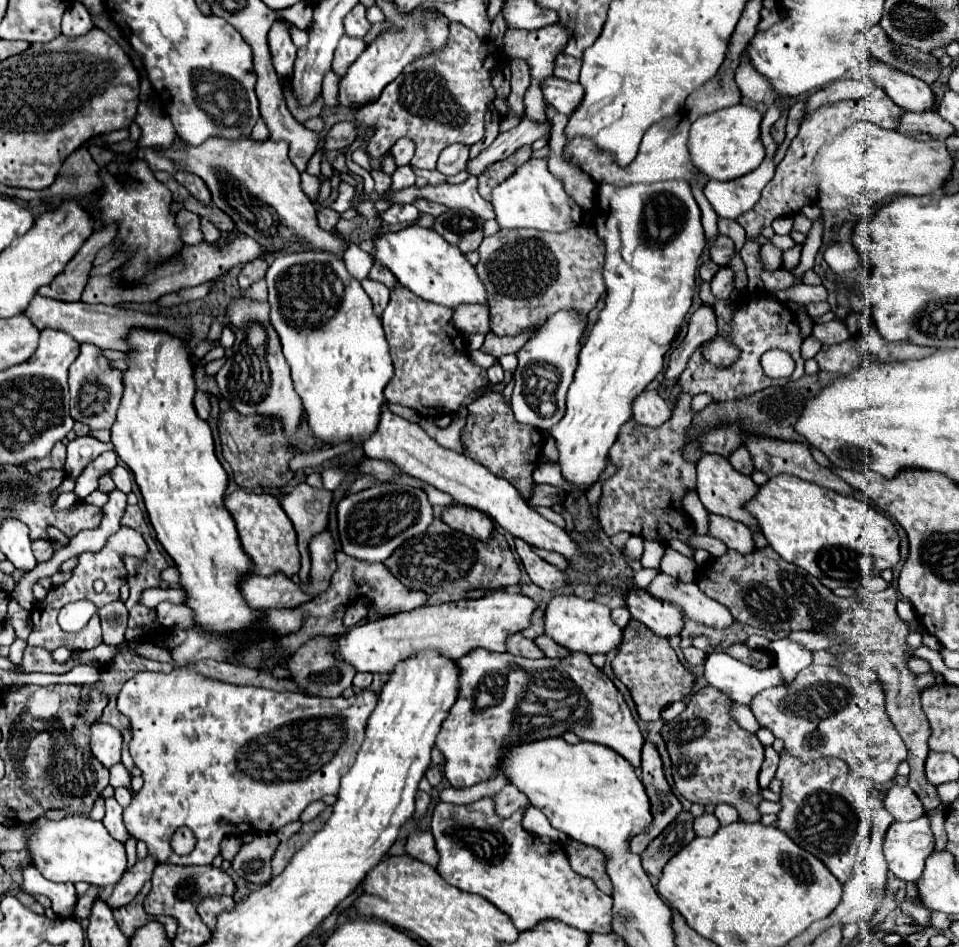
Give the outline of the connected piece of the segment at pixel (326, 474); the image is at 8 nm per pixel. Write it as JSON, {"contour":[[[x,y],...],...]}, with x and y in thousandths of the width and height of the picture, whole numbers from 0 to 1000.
{"contour":[[[350,493],[336,497],[336,510],[338,510],[338,516],[342,516],[342,518],[348,518],[357,506],[359,506],[359,497],[355,497]]]}

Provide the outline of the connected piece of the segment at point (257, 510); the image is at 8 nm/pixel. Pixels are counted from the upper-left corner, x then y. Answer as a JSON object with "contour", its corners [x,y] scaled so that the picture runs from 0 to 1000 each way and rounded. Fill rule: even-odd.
{"contour":[[[246,516],[244,521],[234,525],[234,533],[246,552],[252,580],[261,588],[261,592],[265,595],[267,605],[282,607],[282,605],[294,603],[300,609],[311,605],[313,584],[309,578],[309,561],[286,523],[261,521],[254,516]]]}

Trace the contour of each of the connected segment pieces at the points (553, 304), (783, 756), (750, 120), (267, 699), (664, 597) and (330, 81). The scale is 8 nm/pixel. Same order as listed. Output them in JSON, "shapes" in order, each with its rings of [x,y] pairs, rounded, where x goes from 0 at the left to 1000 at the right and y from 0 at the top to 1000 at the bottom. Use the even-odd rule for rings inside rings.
{"shapes":[[[[603,238],[586,246],[571,246],[559,242],[534,242],[519,244],[513,250],[507,250],[498,263],[501,276],[496,288],[509,307],[509,326],[511,326],[511,350],[519,356],[551,352],[553,347],[565,347],[565,343],[582,328],[603,328],[609,335],[624,322],[630,312],[630,257],[621,250],[617,238]]],[[[820,791],[813,795],[809,823],[815,825],[813,859],[809,873],[818,878],[830,892],[851,903],[878,932],[888,924],[893,897],[884,897],[895,878],[895,861],[878,842],[884,810],[872,799],[859,799],[838,806],[834,799],[824,797]]],[[[763,111],[742,121],[728,124],[719,134],[717,159],[722,172],[734,181],[740,189],[763,191],[778,183],[784,183],[797,170],[797,153],[792,149],[795,121],[778,111]]],[[[181,706],[177,711],[167,711],[167,709],[146,709],[146,711],[142,711],[125,728],[121,742],[123,742],[123,751],[129,753],[131,757],[136,757],[136,763],[138,763],[136,797],[140,801],[140,808],[148,814],[148,823],[150,823],[150,831],[144,835],[144,839],[131,852],[131,875],[133,875],[133,880],[140,882],[142,886],[152,888],[154,899],[165,907],[165,911],[219,913],[221,907],[227,903],[227,897],[229,897],[229,890],[231,890],[234,884],[252,882],[252,880],[271,880],[271,878],[286,880],[288,875],[296,873],[298,869],[311,867],[313,859],[325,846],[332,846],[332,844],[338,844],[340,839],[350,839],[352,837],[355,823],[369,808],[375,785],[380,782],[382,763],[384,763],[384,757],[388,755],[392,742],[394,742],[394,734],[388,728],[377,728],[375,732],[371,732],[371,734],[367,734],[363,738],[361,736],[348,736],[348,738],[321,736],[321,734],[302,732],[302,730],[288,732],[288,730],[273,728],[273,725],[248,725],[248,723],[231,721],[231,719],[225,719],[225,717],[217,717],[217,715],[209,713],[209,711],[196,711],[196,709]],[[188,873],[196,873],[204,884],[204,894],[196,903],[184,903],[179,899],[179,894],[177,894],[177,888],[179,888],[181,880]]],[[[688,605],[676,618],[676,626],[680,626],[688,635],[707,639],[717,654],[732,658],[736,662],[761,664],[767,660],[767,654],[763,652],[759,641],[736,630],[726,616],[709,616]]],[[[342,76],[336,87],[336,102],[338,111],[343,113],[352,113],[352,89],[353,82],[348,76]]]]}

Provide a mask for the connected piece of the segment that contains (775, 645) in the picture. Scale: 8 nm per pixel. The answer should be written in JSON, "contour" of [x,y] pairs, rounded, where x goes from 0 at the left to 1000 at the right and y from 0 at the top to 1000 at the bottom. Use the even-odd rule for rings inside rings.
{"contour":[[[822,675],[805,677],[801,685],[809,692],[809,704],[813,706],[815,723],[820,723],[820,725],[828,719],[832,709],[836,709],[838,704],[843,704],[847,700],[845,687]]]}

